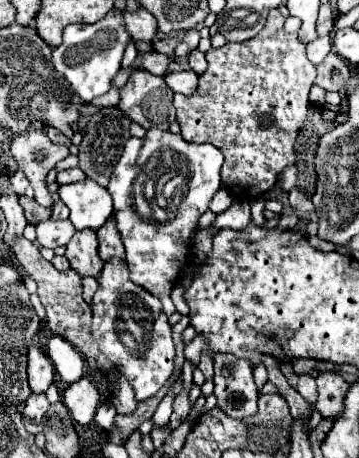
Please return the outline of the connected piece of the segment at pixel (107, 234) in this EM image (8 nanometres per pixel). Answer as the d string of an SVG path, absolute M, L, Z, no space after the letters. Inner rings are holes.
M113 215L97 231L97 237L99 237L99 257L103 261L109 261L109 257L121 257L121 259L125 259L125 249L123 249L123 243L121 243L121 235L117 233L115 217Z

